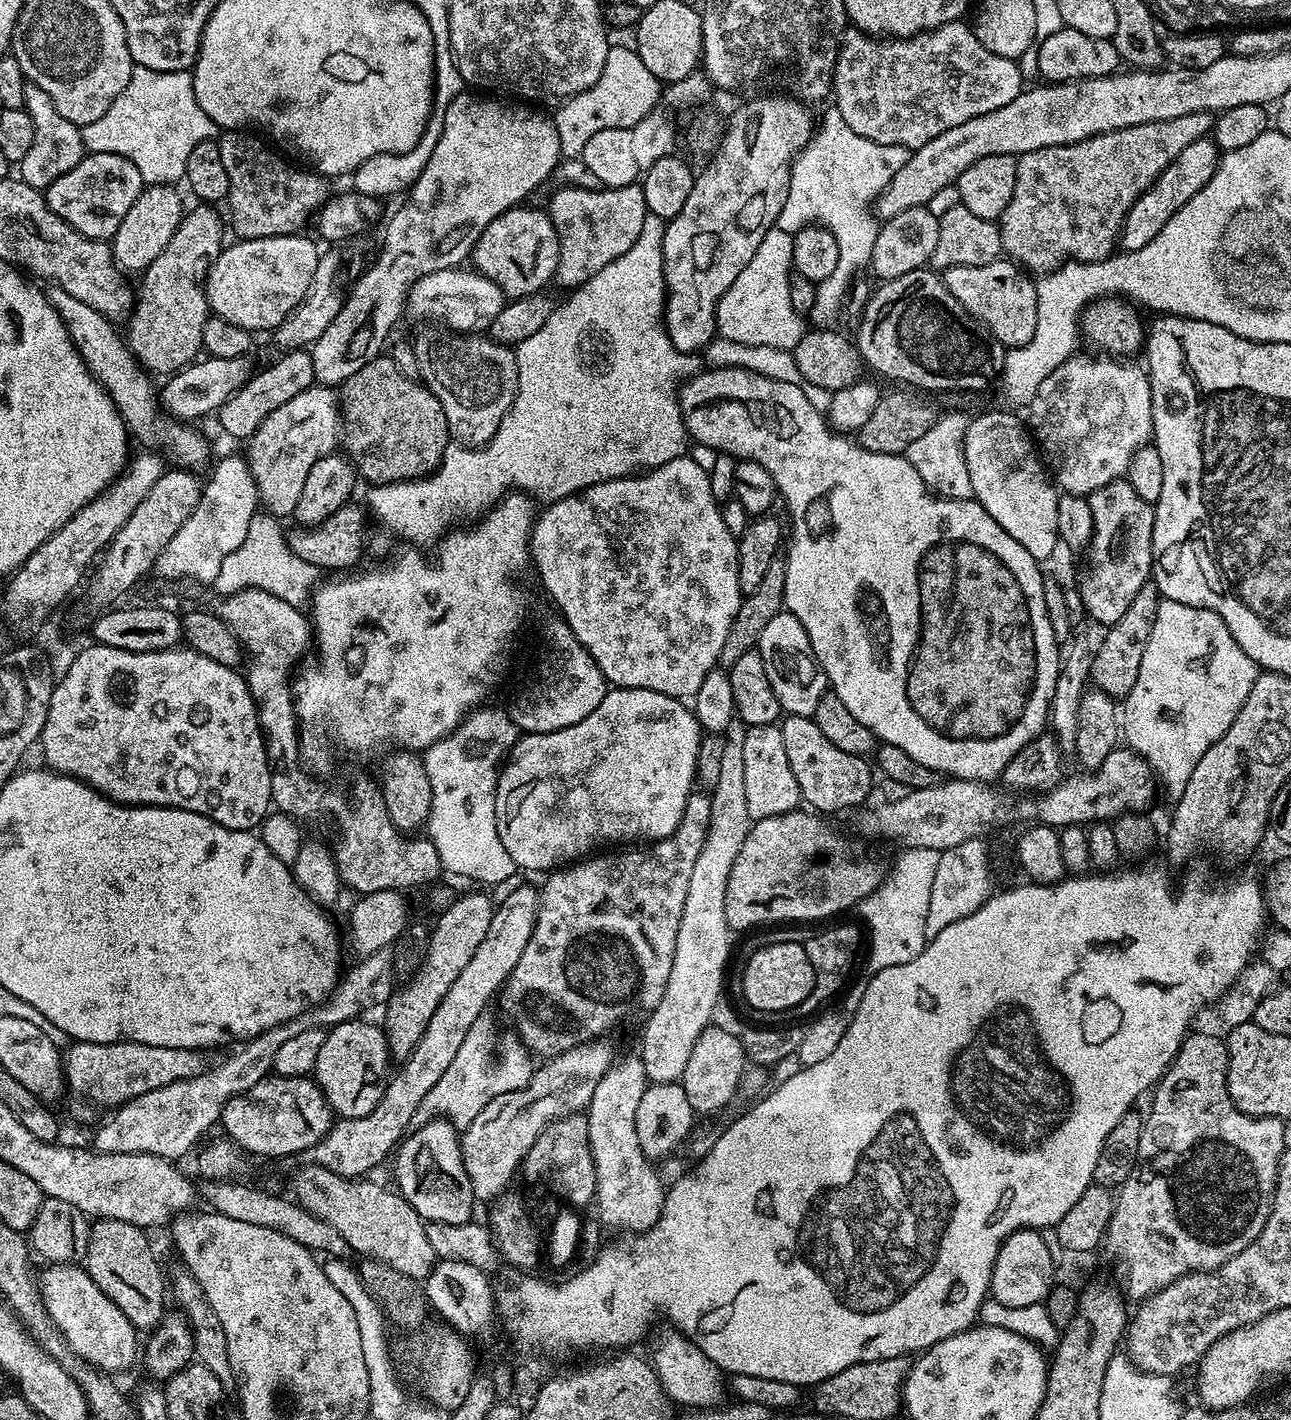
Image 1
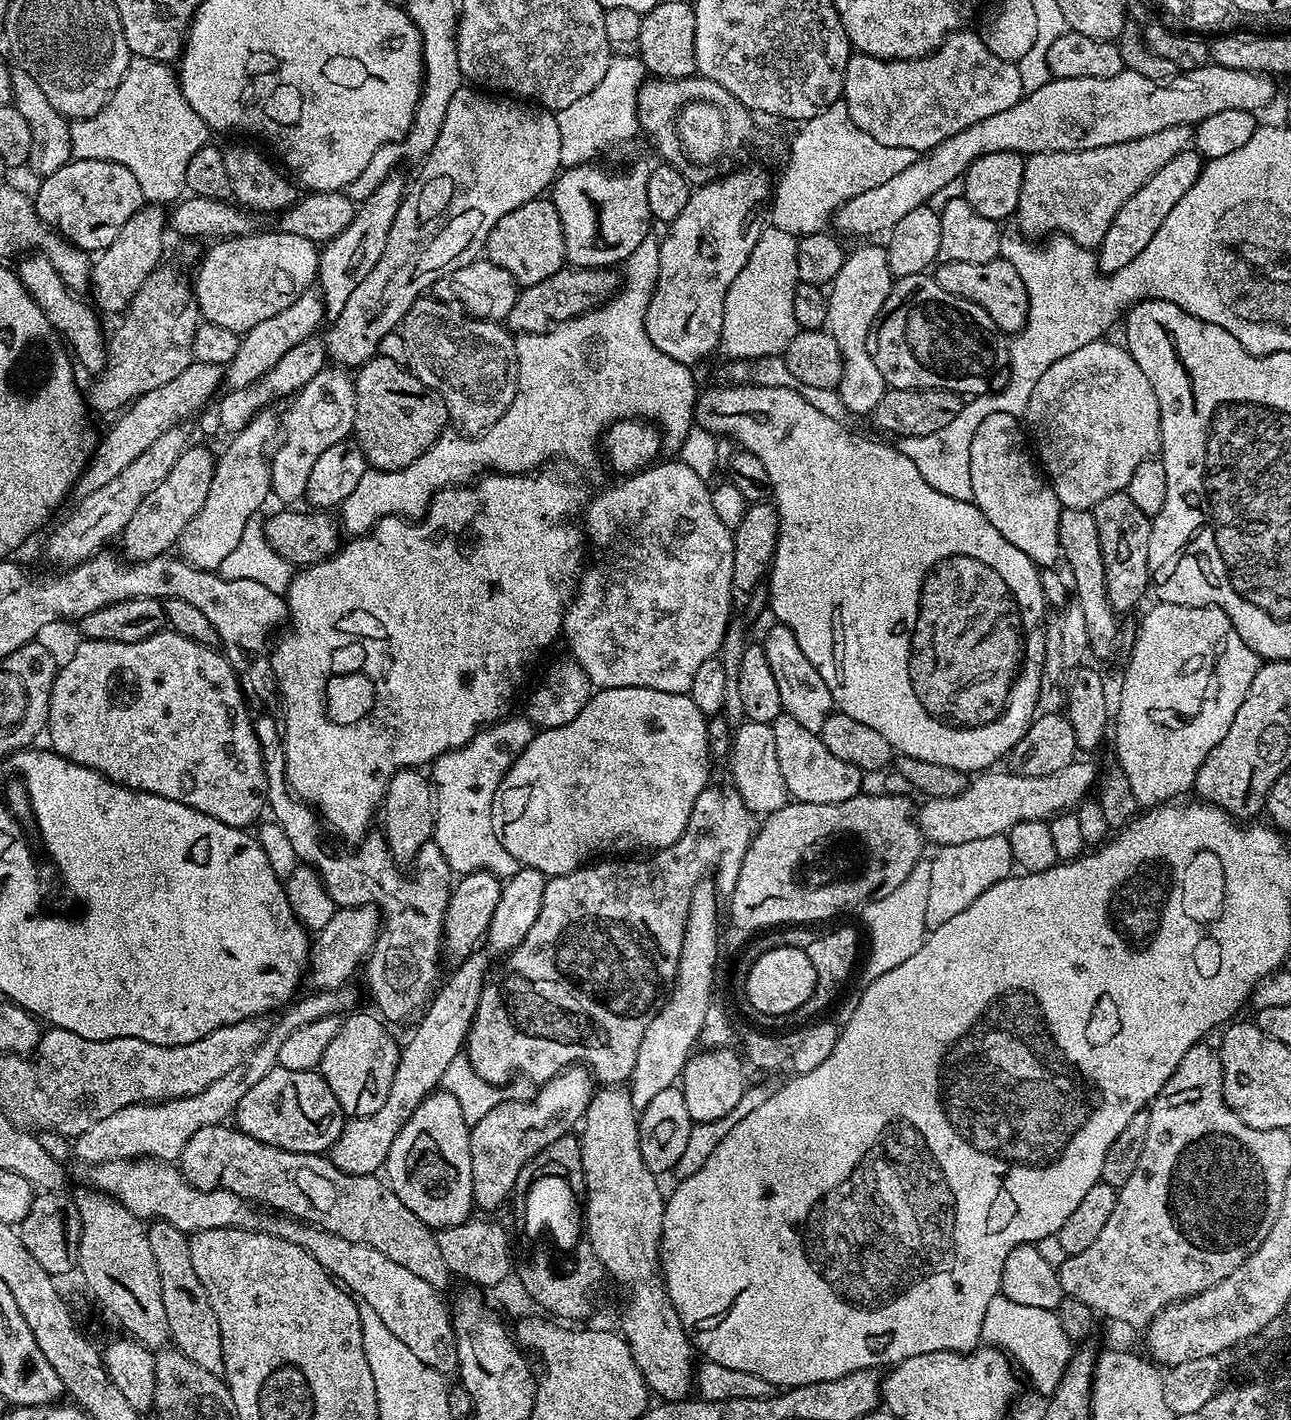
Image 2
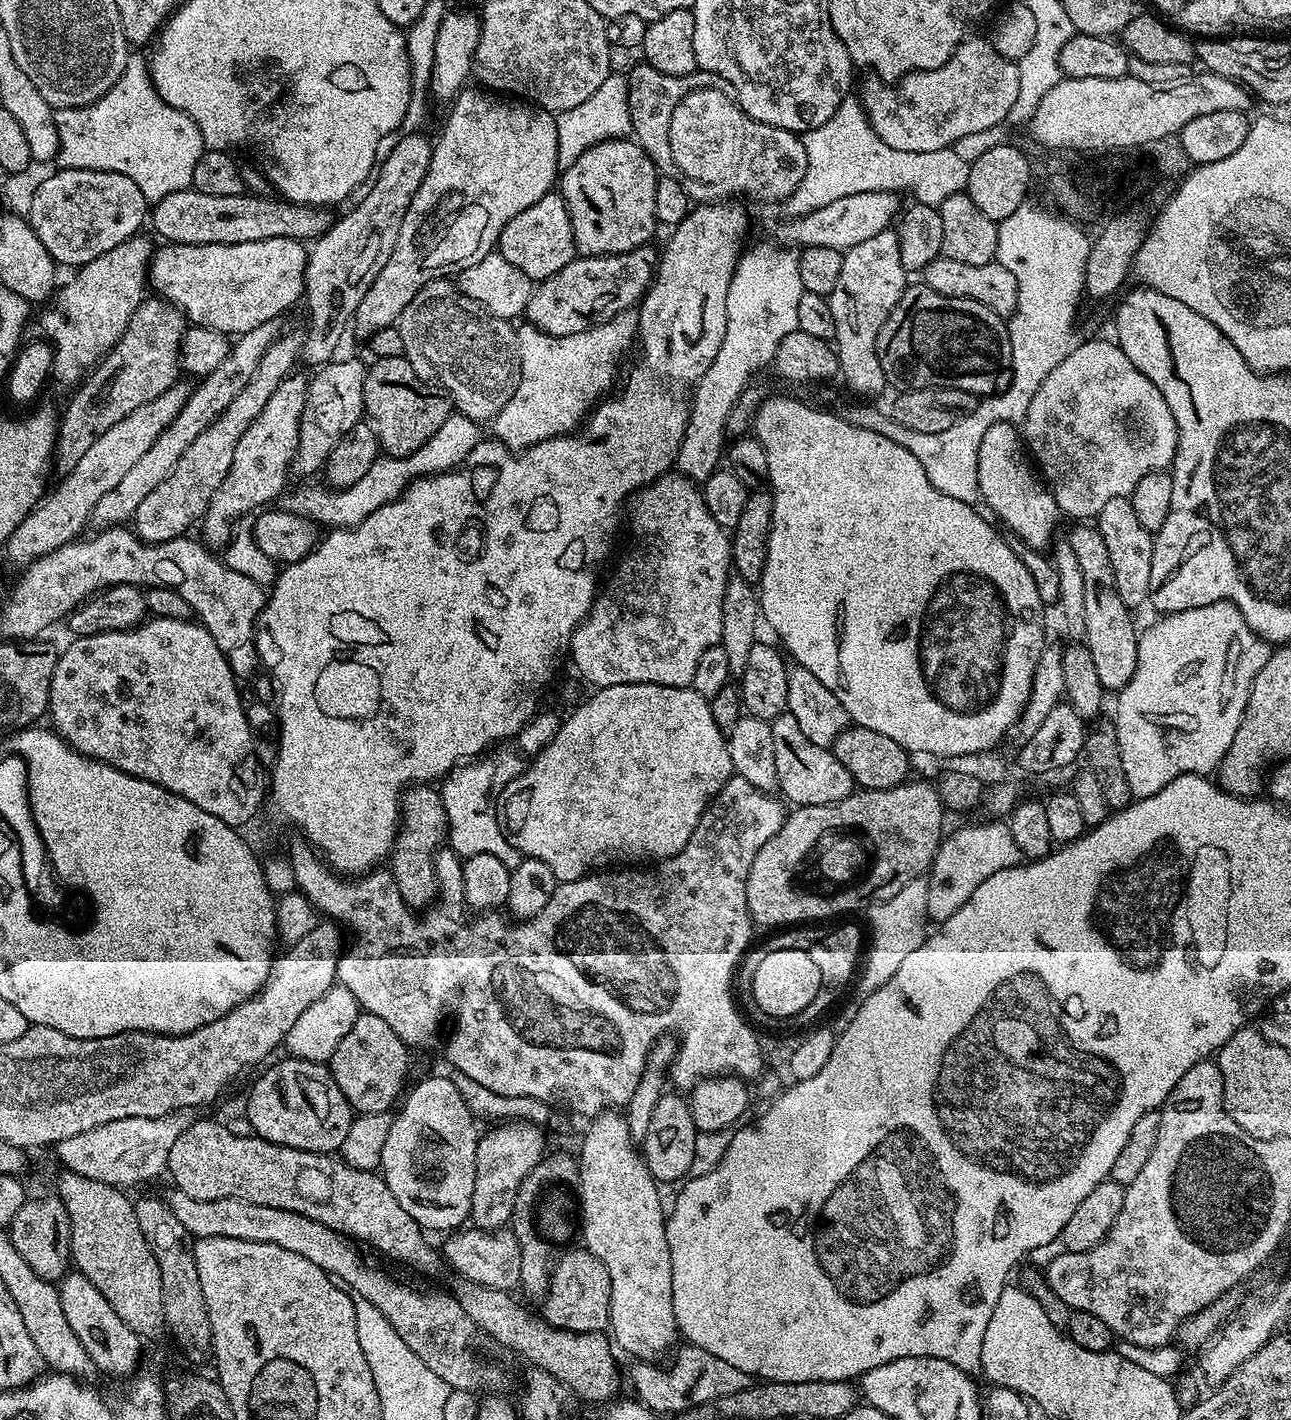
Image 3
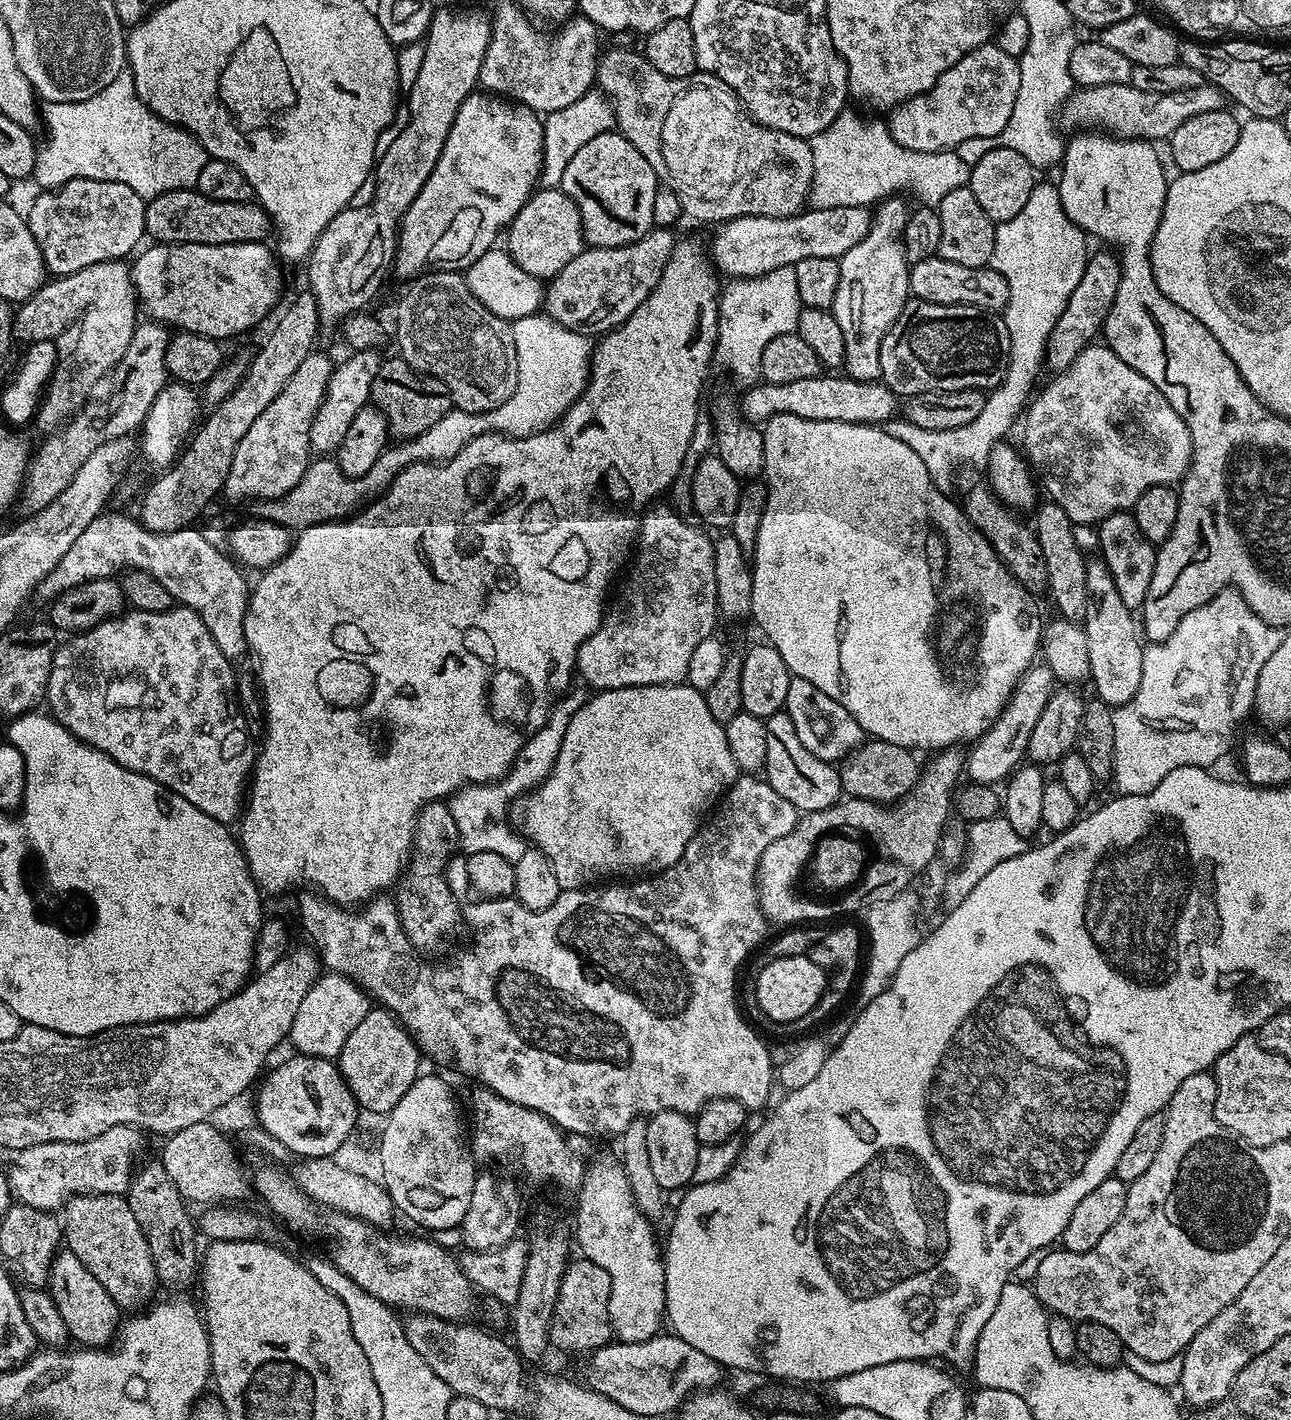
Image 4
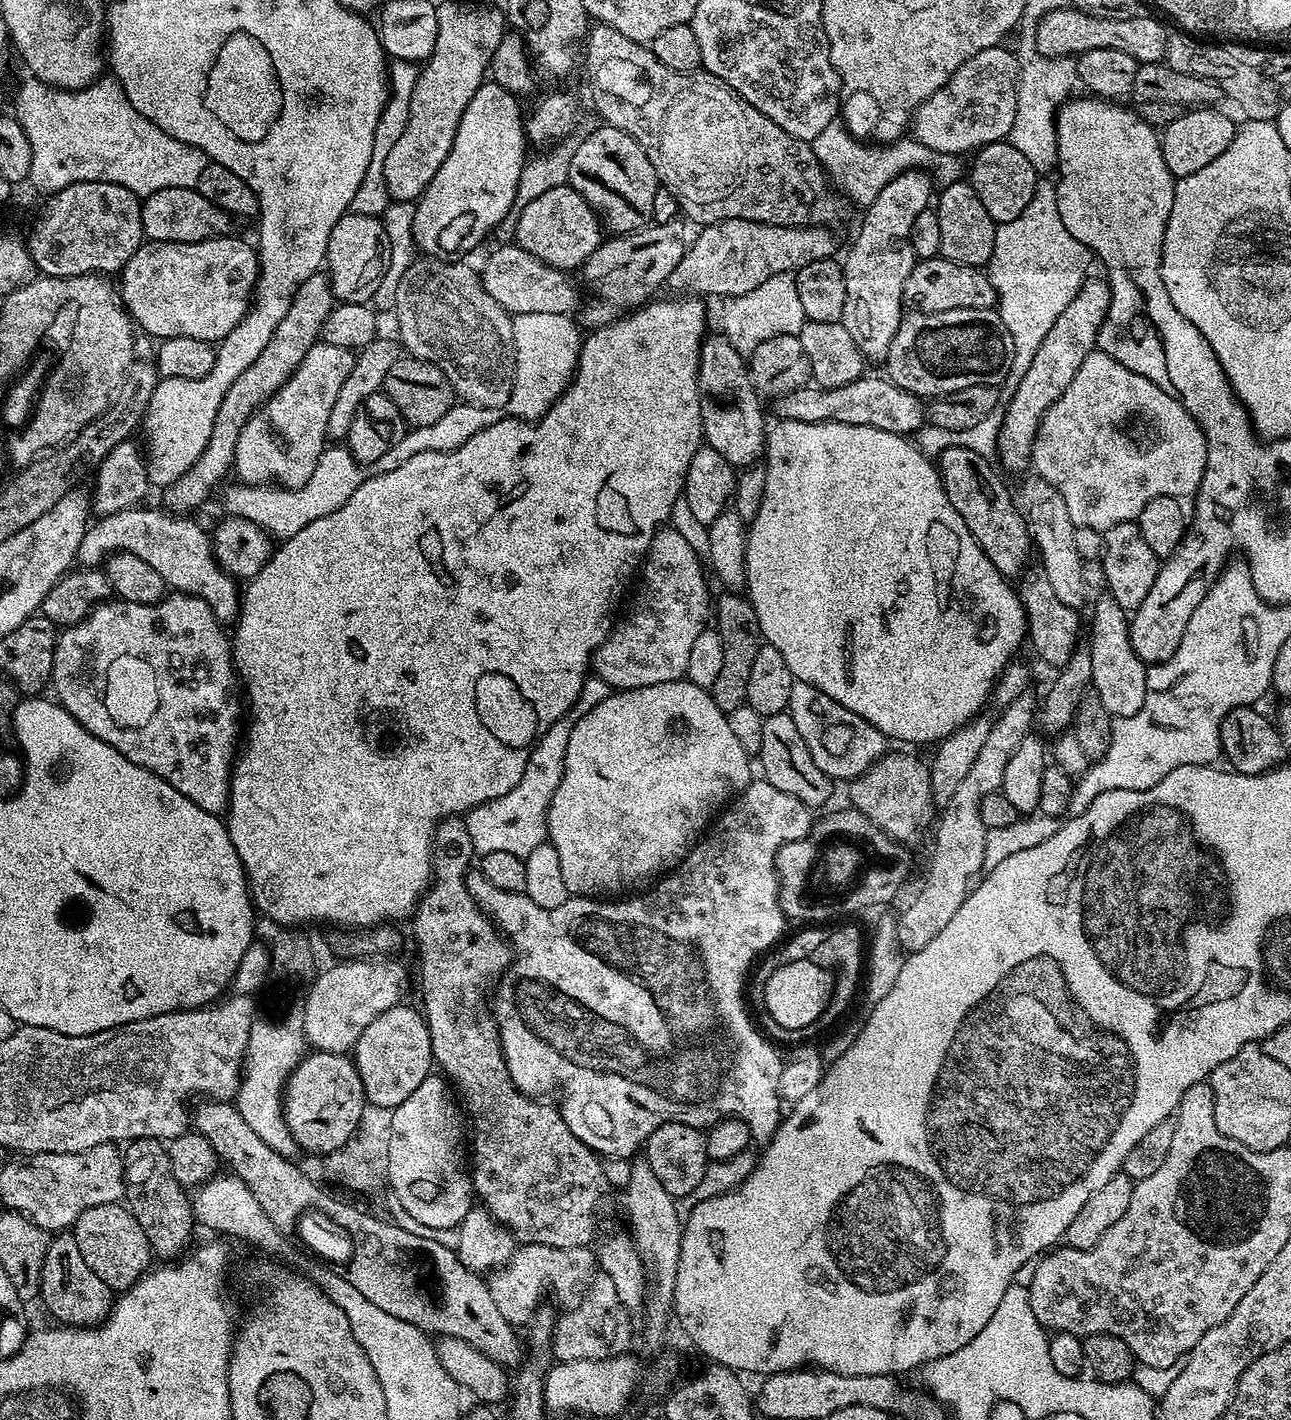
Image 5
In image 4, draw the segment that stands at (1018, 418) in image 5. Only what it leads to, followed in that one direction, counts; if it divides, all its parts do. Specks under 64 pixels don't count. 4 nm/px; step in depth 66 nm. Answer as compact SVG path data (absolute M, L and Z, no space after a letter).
M1112 250L1093 251L1089 255L1086 266L1082 270L1082 282L1074 286L1074 294L1070 294L1070 302L1066 302L1066 310L1054 322L1054 330L1050 332L1048 348L1044 352L1047 367L1053 373L1064 372L1078 354L1087 348L1101 335L1104 323L1108 317L1110 306L1114 306L1114 294L1118 294L1120 281L1120 261Z

